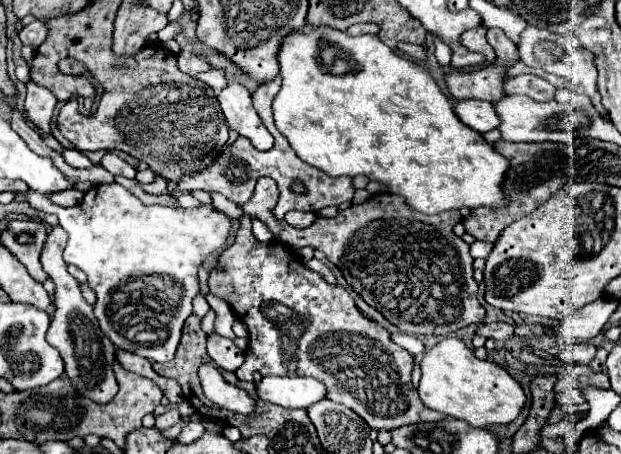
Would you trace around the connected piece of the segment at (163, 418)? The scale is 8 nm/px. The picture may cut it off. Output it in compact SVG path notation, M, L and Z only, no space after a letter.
M169 410L169 412L161 414L161 416L157 416L155 428L159 428L159 430L167 430L167 428L171 428L179 418L181 418L181 416L179 416L177 410Z

